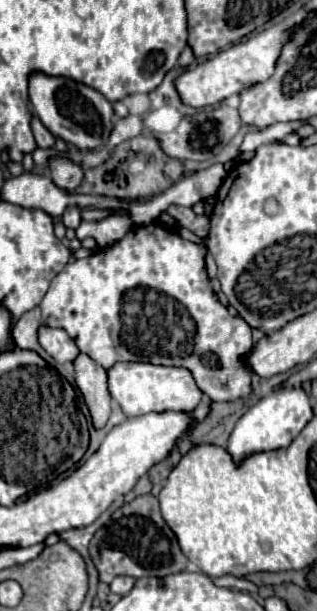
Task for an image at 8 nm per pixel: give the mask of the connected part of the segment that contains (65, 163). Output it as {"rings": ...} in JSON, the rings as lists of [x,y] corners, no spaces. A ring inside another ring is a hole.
{"rings":[[[53,158],[51,160],[51,178],[53,182],[67,192],[73,192],[83,180],[83,168],[73,164],[67,158]]]}

